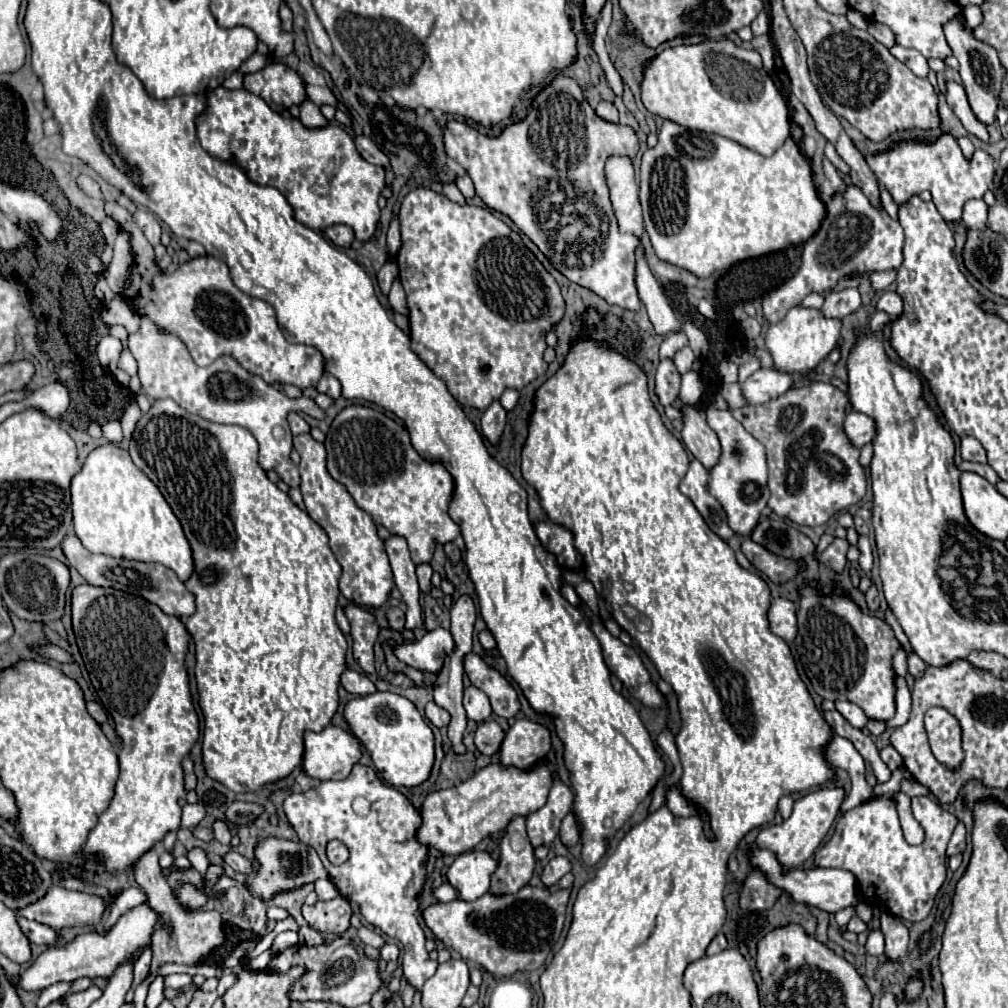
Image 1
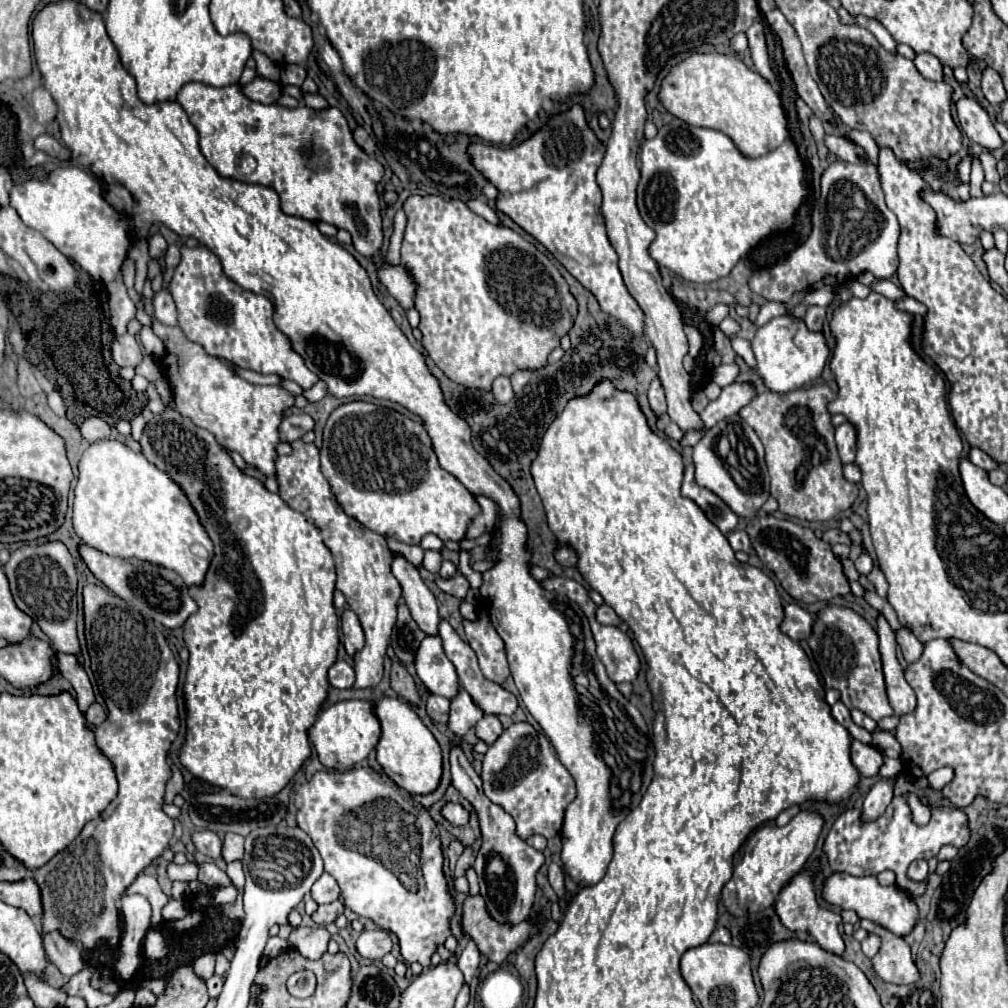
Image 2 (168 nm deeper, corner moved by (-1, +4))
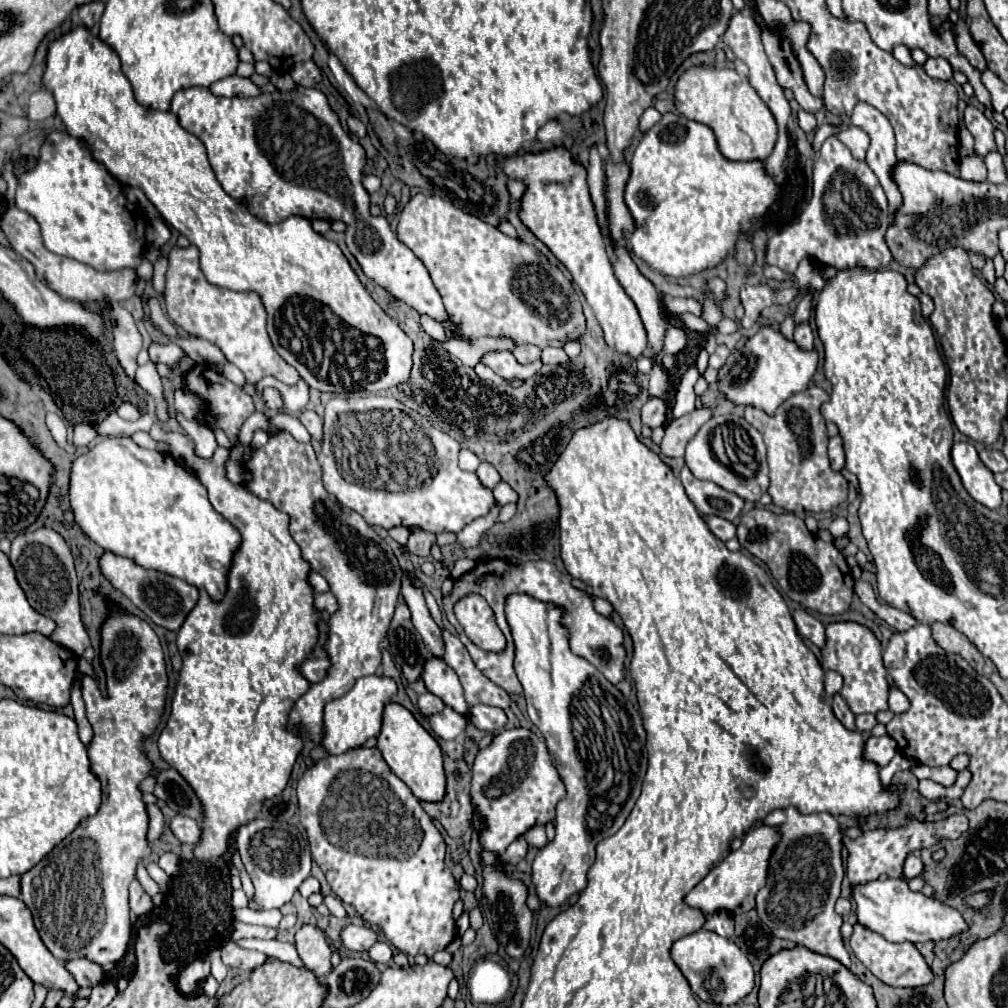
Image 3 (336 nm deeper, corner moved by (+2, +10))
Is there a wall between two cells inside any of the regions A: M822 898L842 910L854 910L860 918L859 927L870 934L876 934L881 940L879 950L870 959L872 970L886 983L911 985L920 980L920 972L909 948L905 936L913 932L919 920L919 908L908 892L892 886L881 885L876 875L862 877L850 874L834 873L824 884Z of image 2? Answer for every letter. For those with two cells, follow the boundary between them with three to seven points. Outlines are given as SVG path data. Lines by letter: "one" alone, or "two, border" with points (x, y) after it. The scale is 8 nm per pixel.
A: two, border (860, 919), (870, 919), (903, 939)

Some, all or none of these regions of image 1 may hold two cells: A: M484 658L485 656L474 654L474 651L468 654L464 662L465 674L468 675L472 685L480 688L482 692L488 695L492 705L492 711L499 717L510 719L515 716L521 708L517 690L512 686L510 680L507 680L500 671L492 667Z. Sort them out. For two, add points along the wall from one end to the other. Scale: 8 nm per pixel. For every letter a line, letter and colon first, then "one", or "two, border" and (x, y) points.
A: one

